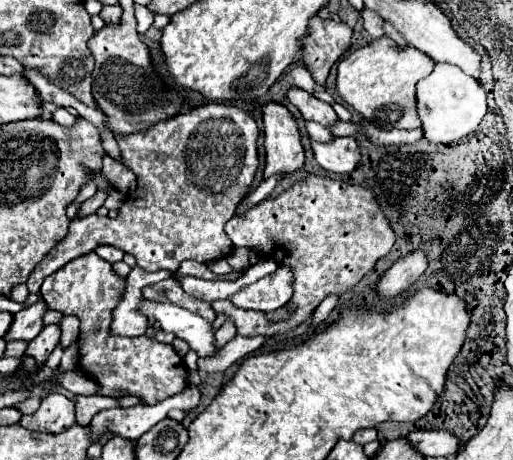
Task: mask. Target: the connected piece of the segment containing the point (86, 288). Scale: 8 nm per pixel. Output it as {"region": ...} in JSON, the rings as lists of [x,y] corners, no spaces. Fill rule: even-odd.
{"region":[[[91,251],[91,253],[87,253],[79,259],[73,259],[71,263],[67,263],[65,267],[61,267],[53,275],[49,275],[41,285],[41,295],[47,301],[49,309],[61,311],[65,315],[77,315],[81,319],[83,345],[81,345],[79,367],[93,381],[99,383],[101,395],[109,395],[109,397],[121,397],[123,393],[125,395],[137,395],[137,397],[143,399],[145,405],[155,405],[155,403],[159,403],[159,401],[163,401],[163,399],[185,389],[187,369],[179,367],[179,365],[183,365],[183,359],[175,353],[173,345],[159,343],[157,339],[151,339],[151,337],[115,337],[115,335],[109,333],[111,311],[121,301],[123,291],[125,291],[125,279],[119,277],[117,273],[113,273],[111,265],[103,259],[99,259],[99,255],[95,251]]]}

